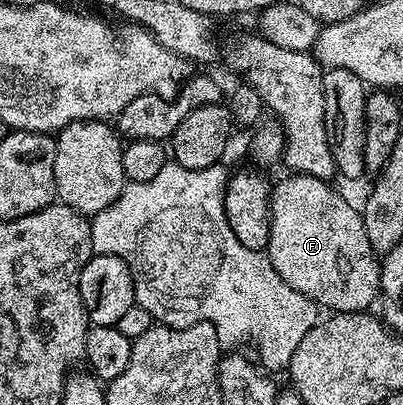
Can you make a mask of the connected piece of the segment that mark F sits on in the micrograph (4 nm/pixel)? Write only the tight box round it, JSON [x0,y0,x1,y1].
[268,172,380,314]

